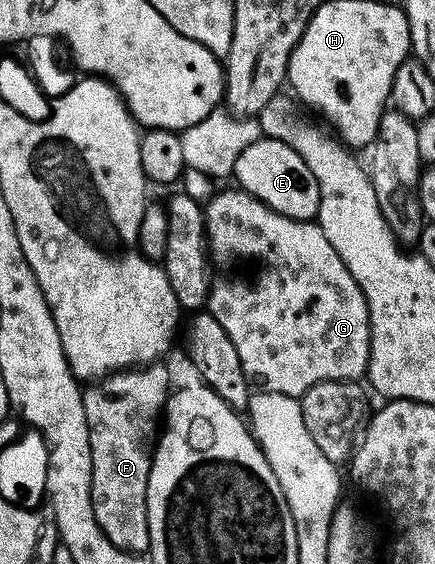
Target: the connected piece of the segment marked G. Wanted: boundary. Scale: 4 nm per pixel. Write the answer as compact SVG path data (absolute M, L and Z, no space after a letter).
M242 189L235 191L216 190L205 203L205 222L207 224L207 246L210 254L215 255L223 263L252 263L255 266L255 276L246 279L243 275L227 275L224 279L212 278L207 292L206 310L217 319L218 324L225 329L229 339L233 341L234 348L240 357L241 369L247 375L248 380L256 388L282 395L302 397L313 385L323 383L327 379L341 379L355 381L367 374L367 362L371 352L371 322L369 321L369 309L357 281L353 281L353 273L345 269L341 257L337 257L337 249L329 245L329 237L319 228L318 222L304 221L302 219L290 219L273 209L269 209L259 199L253 198L250 193Z

